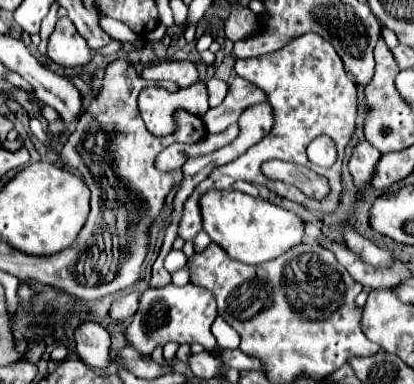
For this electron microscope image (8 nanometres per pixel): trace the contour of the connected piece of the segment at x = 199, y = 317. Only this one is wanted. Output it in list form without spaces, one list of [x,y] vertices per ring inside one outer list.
[[[170,283],[166,287],[148,289],[140,297],[140,307],[126,331],[126,339],[144,355],[150,355],[156,345],[164,345],[168,341],[190,343],[190,345],[200,343],[204,345],[206,351],[212,351],[216,347],[216,339],[210,331],[210,325],[214,323],[216,317],[218,317],[218,311],[216,311],[214,295],[210,291],[192,283],[184,287],[176,287]]]

